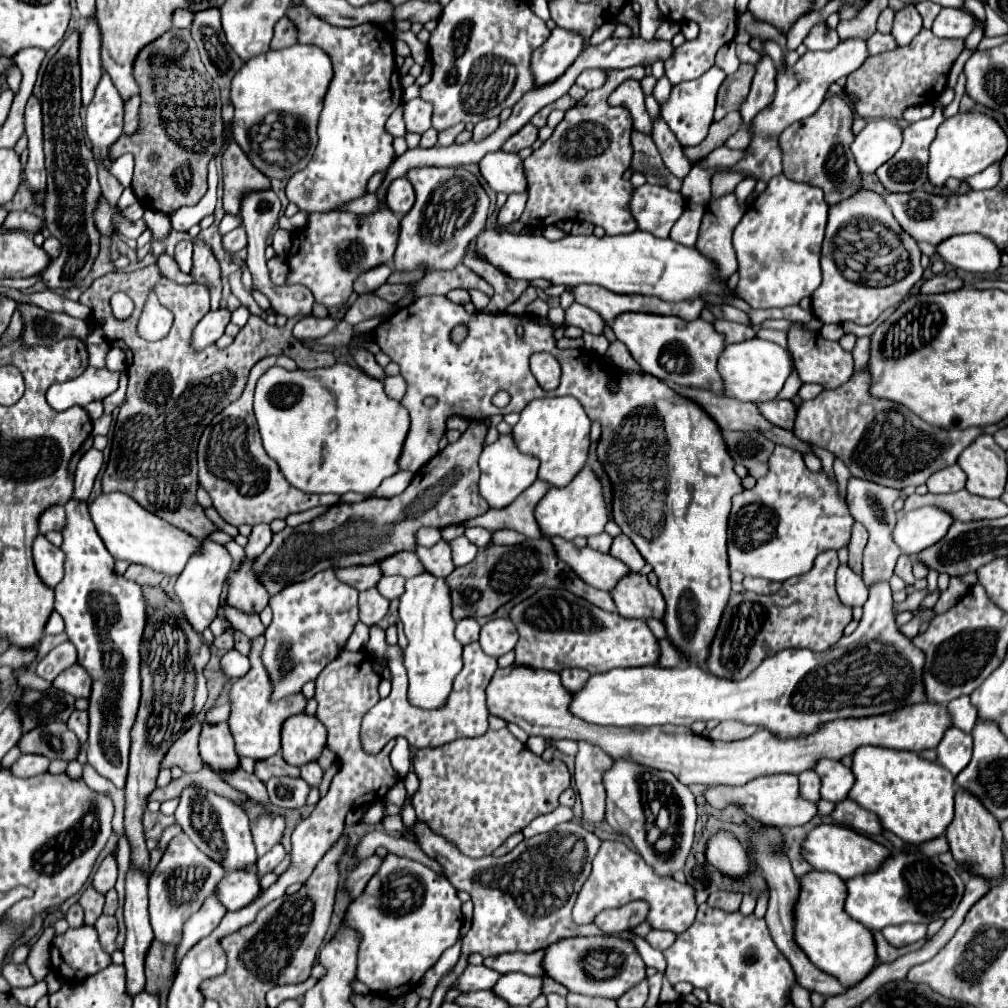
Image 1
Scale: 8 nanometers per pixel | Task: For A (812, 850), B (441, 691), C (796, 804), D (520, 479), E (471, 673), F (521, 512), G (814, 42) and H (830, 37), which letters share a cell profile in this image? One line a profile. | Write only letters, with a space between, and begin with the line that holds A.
A
B
C
D
E
F
G H

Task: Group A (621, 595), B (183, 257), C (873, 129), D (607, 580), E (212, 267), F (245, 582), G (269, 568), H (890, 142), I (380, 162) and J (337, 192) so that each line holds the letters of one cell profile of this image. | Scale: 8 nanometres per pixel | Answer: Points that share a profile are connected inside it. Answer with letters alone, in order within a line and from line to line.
A
B
C H
D
E
F
G
I J

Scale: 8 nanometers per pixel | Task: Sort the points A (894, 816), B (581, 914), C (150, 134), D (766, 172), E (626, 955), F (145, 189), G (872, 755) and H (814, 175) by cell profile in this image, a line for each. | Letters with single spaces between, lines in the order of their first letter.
A G
B
C F
D
E
H

